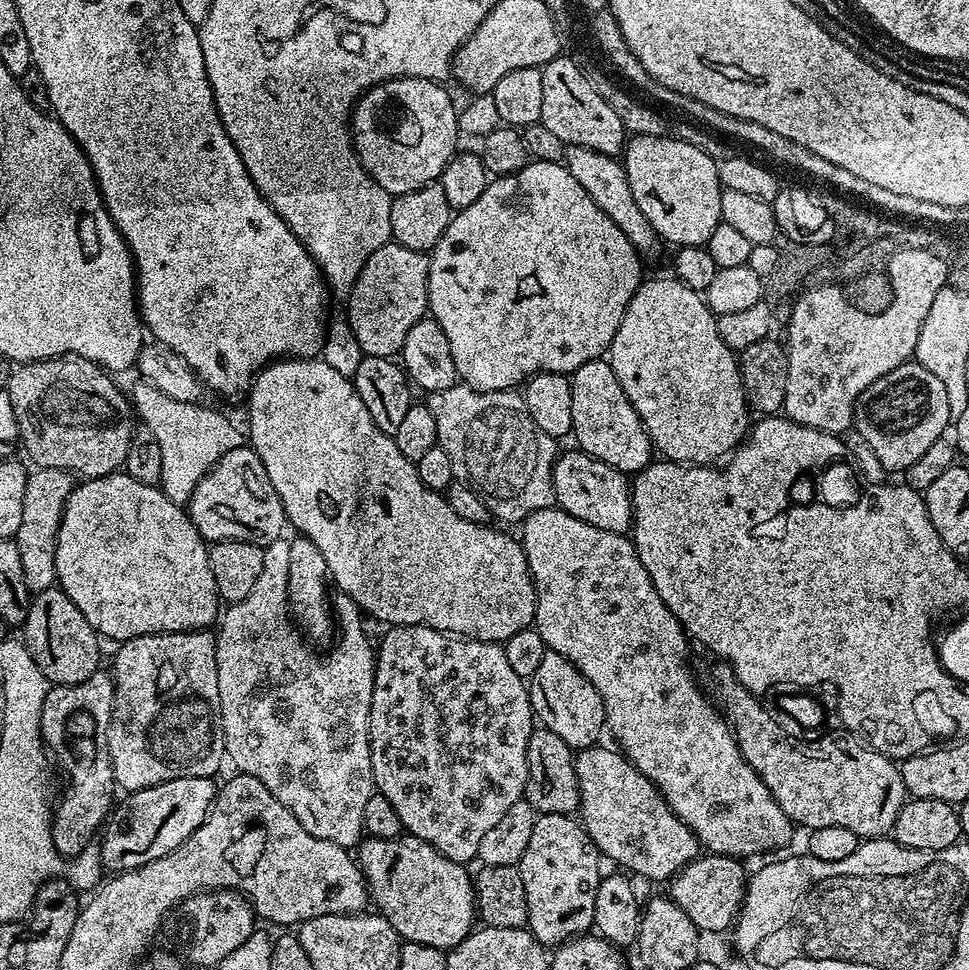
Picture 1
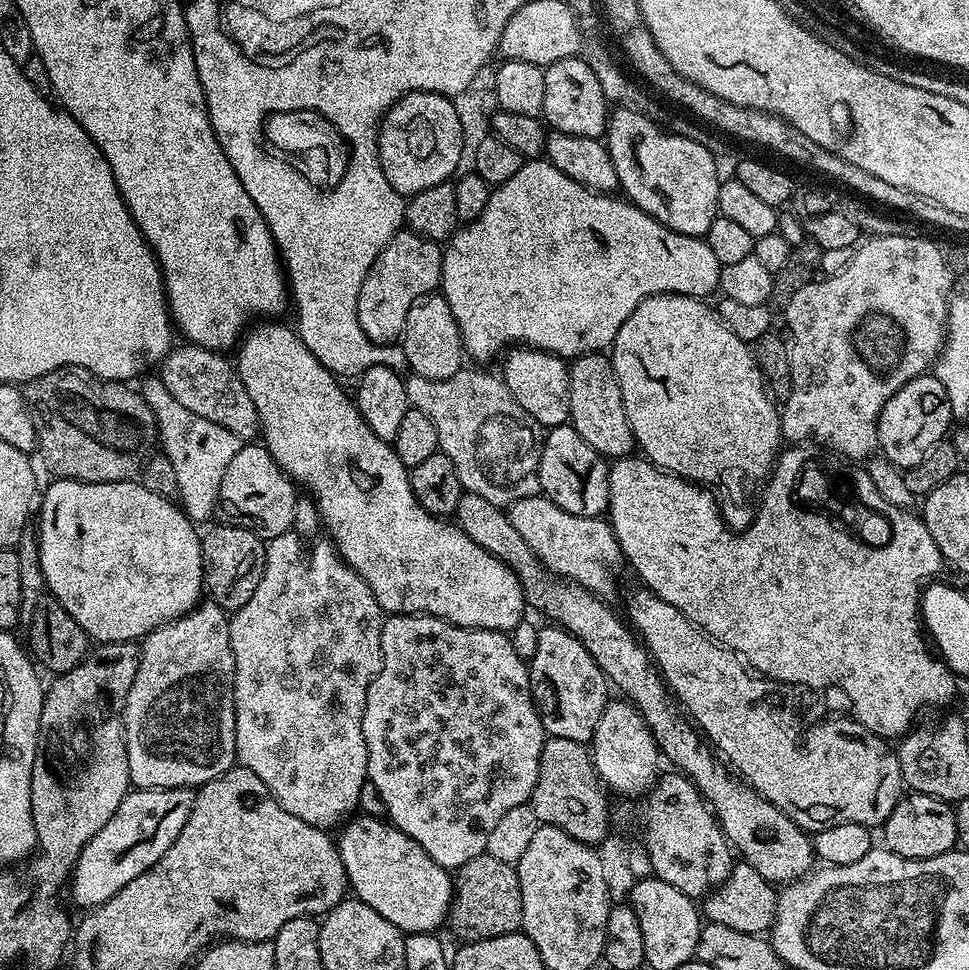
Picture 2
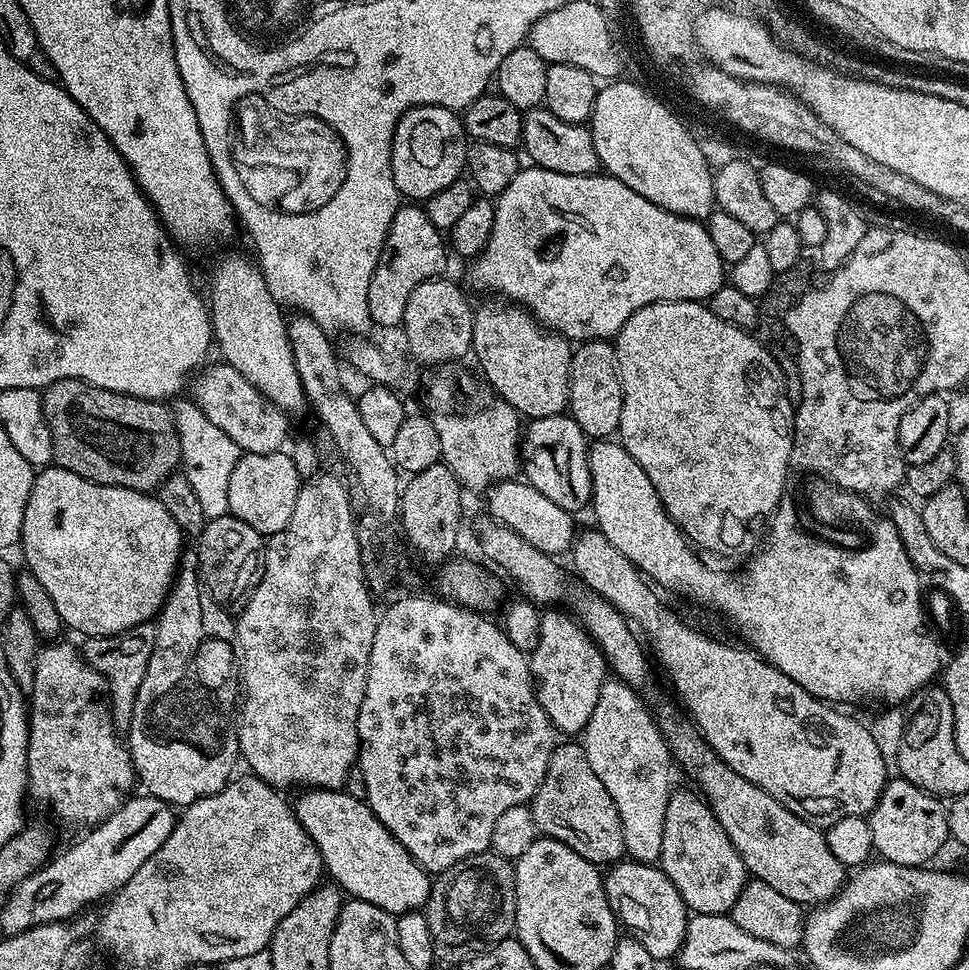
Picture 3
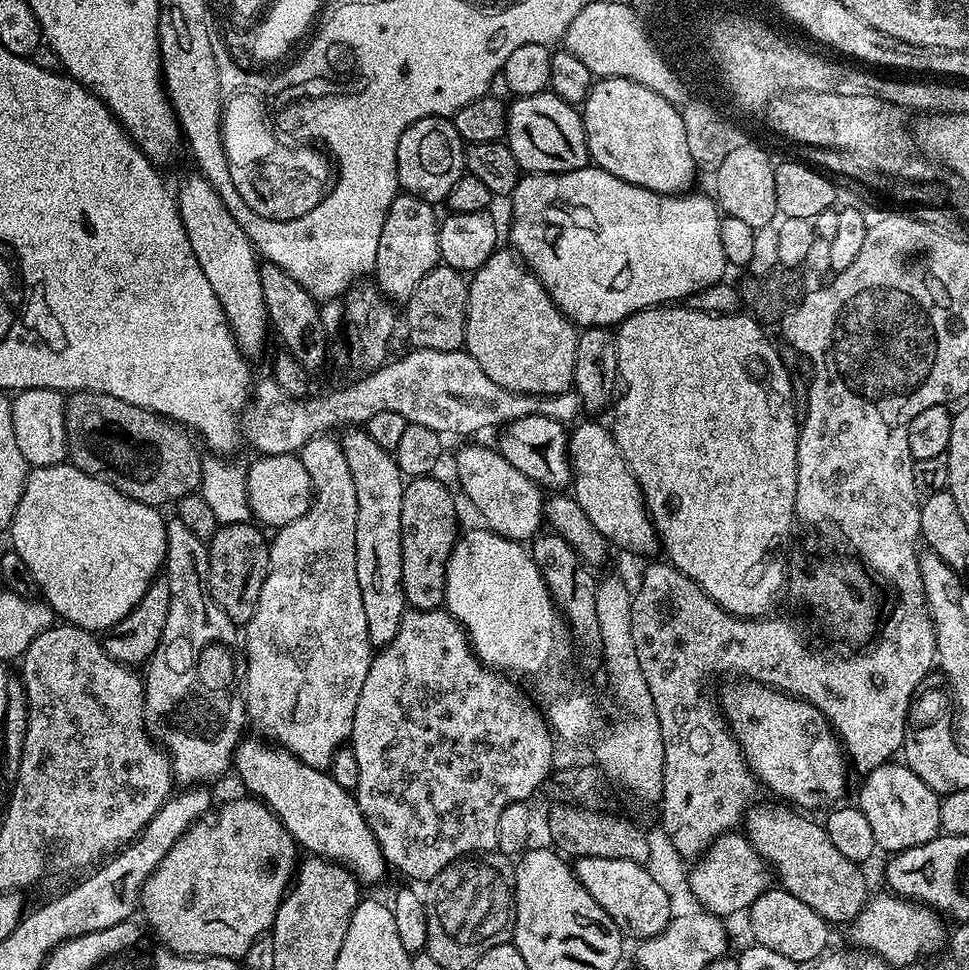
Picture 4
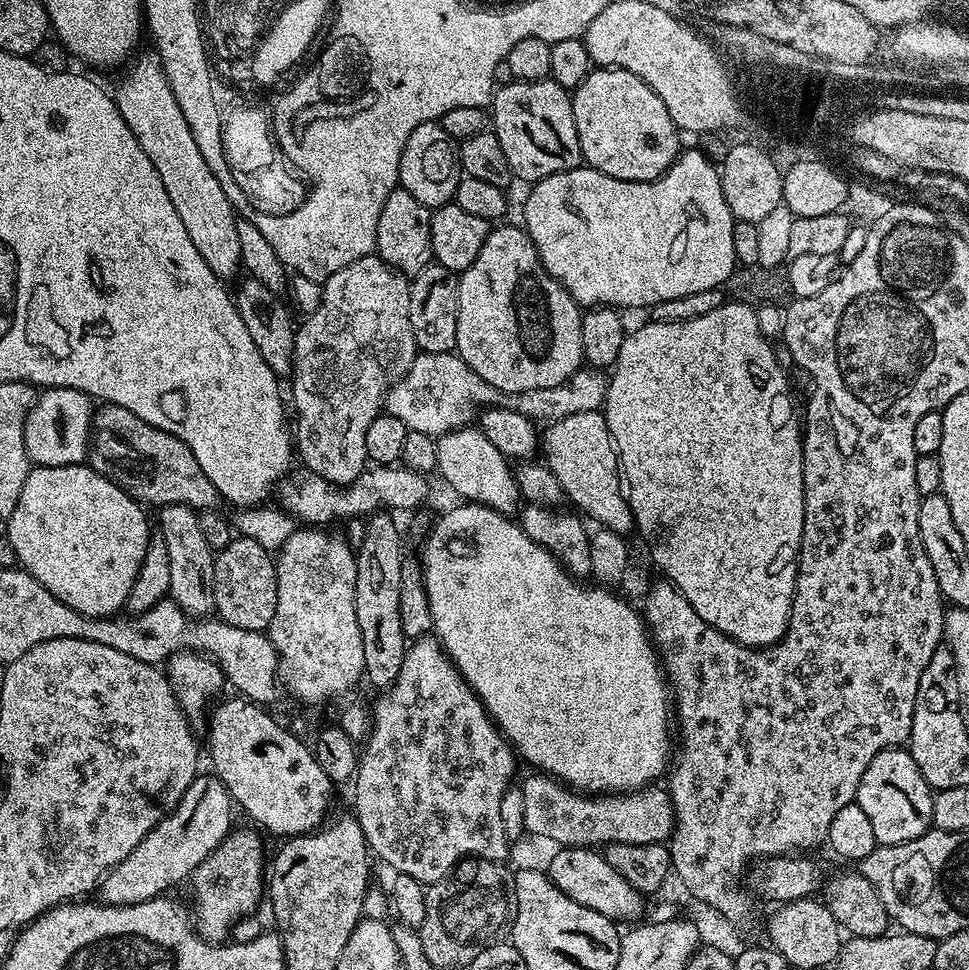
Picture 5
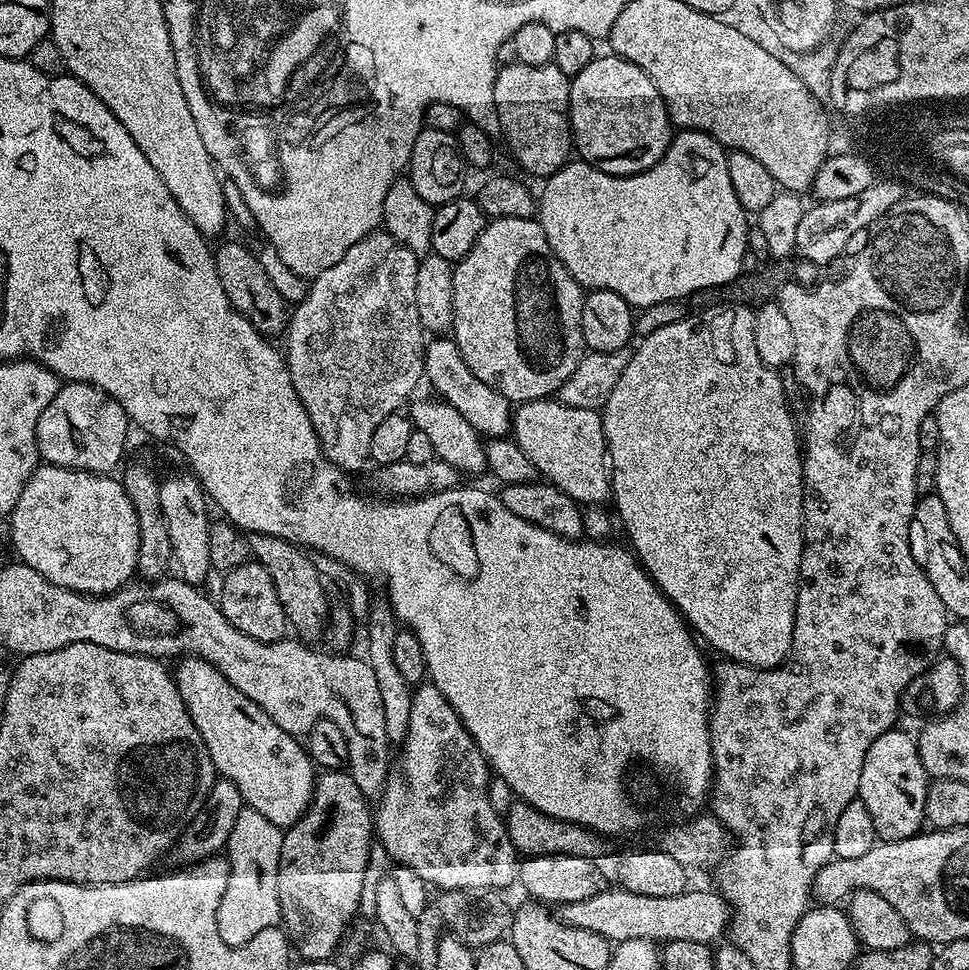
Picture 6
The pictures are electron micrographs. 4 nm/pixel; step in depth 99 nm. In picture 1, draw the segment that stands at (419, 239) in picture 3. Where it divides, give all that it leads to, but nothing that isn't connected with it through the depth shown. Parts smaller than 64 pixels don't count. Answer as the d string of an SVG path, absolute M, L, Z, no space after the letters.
M395 242L383 244L358 274L354 286L348 292L347 327L351 328L358 346L365 356L399 357L414 322L425 319L428 312L429 253L410 250Z

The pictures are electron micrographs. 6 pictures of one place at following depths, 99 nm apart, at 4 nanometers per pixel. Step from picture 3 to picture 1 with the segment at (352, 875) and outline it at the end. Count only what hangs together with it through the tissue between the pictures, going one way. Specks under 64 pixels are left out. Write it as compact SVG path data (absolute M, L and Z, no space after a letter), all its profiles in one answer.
M417 836L361 839L358 863L379 915L388 920L401 941L441 950L457 948L473 931L477 919L476 889L465 865L446 858Z

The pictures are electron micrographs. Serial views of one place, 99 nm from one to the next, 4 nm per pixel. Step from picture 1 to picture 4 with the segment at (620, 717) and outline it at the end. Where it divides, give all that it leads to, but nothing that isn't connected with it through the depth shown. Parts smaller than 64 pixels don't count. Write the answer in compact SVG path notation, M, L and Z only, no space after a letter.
M476 442L465 443L468 445L456 452L456 476L460 479L461 490L468 495L469 502L476 507L477 514L484 519L481 521L493 532L497 532L499 536L531 538L537 535L542 528L542 513L544 510L540 485L534 483L530 478L526 478L526 474L522 474L522 470L514 470L514 466L510 466L510 462L506 462L506 458L495 447L487 448L484 444L472 443Z

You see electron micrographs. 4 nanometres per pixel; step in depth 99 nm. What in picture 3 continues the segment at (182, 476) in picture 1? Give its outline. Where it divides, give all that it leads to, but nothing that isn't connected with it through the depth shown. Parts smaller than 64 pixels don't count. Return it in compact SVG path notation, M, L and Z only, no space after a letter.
M176 398L171 401L170 407L172 418L176 421L182 474L190 482L205 517L213 520L219 516L229 515L230 476L234 474L234 466L240 461L242 455L240 448L227 434L222 434L222 430L218 430L218 426L214 426L214 422L206 418L206 414L202 414L195 400Z

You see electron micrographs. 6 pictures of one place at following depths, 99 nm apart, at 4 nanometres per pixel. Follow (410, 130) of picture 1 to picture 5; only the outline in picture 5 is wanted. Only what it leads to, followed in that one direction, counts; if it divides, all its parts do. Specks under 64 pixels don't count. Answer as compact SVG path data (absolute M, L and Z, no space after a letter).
M438 122L423 124L406 138L406 146L400 159L399 187L405 188L418 202L422 202L430 210L449 203L456 195L456 187L460 181L462 169L460 153L451 136L442 130Z

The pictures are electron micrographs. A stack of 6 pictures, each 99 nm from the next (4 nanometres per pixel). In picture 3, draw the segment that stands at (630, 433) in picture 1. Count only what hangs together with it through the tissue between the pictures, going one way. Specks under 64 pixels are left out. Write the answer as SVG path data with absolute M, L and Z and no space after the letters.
M611 339L586 340L575 345L570 362L568 408L585 437L592 440L612 438L620 431L622 386L616 371L616 345Z

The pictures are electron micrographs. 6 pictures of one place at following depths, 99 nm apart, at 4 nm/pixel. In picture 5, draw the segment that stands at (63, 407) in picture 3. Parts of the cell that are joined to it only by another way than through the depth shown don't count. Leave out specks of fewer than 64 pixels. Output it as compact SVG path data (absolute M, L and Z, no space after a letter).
M104 404L95 409L86 460L99 476L117 484L141 505L181 504L197 510L217 507L218 493L214 482L206 478L190 446L174 438L174 434L142 422L138 414L130 414L130 410L122 406Z

